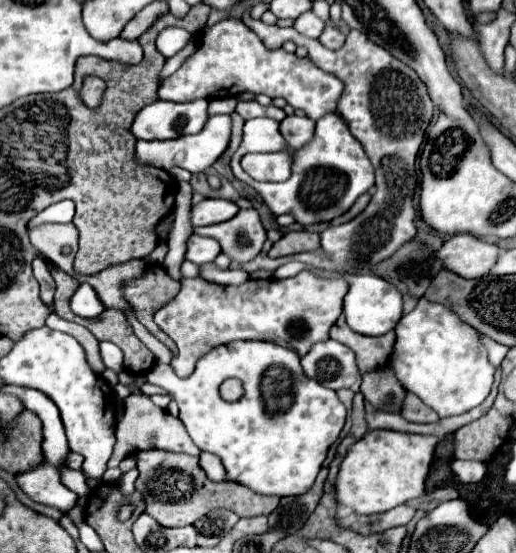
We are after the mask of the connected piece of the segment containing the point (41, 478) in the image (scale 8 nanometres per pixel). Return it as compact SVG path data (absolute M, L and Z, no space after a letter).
M41 463L37 469L19 473L17 481L33 501L57 507L61 513L69 511L77 501L77 495L61 483L59 471L49 463Z

